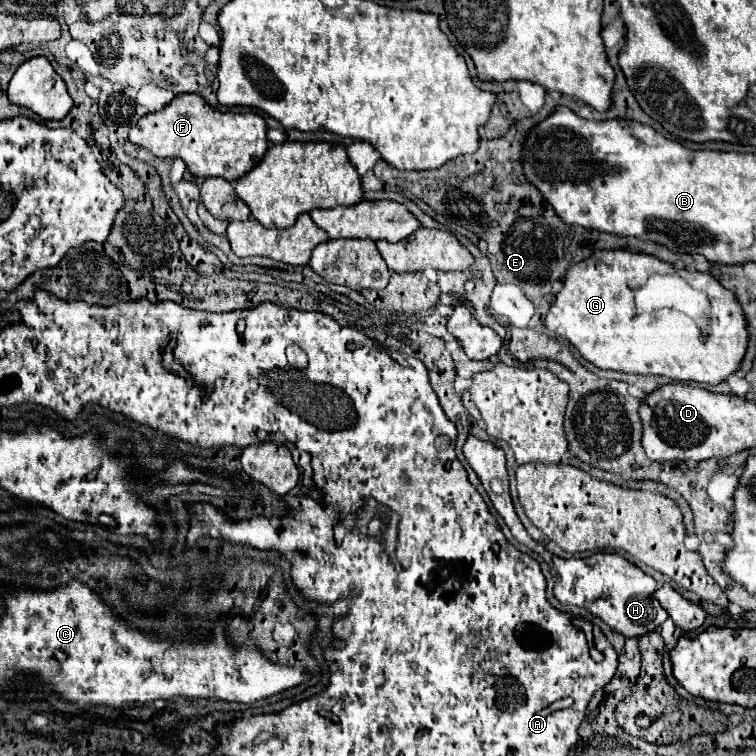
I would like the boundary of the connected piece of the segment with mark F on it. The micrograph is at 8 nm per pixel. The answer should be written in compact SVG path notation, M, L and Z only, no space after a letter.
M196 93L178 95L164 109L144 115L130 131L130 141L150 149L156 157L184 159L194 177L222 177L230 183L254 169L268 151L266 121L258 113L218 111Z

